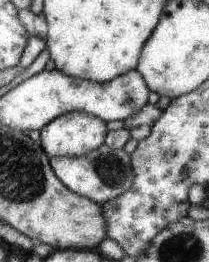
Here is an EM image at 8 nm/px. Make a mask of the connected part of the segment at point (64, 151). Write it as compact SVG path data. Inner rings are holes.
M65 112L42 129L41 142L47 155L81 157L106 144L107 122L87 112Z

